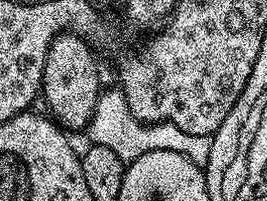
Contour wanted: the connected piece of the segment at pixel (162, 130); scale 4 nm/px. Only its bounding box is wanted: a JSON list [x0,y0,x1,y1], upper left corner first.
[85,86,211,166]

